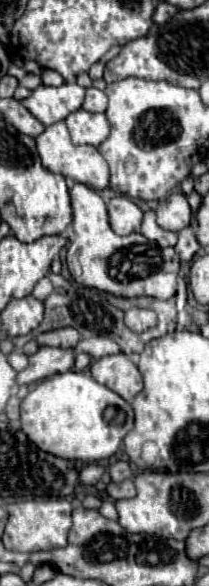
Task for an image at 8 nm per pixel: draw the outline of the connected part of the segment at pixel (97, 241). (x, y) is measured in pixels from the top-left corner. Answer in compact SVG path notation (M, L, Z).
M74 184L74 188L70 190L70 198L74 238L68 244L66 264L78 284L122 298L152 296L158 300L168 300L176 294L180 262L174 248L160 248L156 242L136 232L128 236L118 236L108 224L104 200L98 196L96 190L88 188L86 184Z

